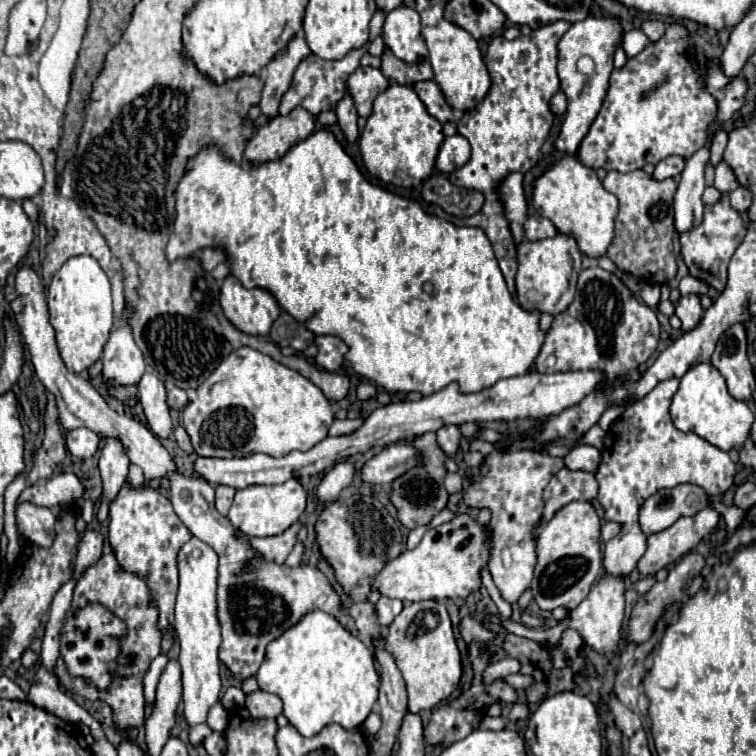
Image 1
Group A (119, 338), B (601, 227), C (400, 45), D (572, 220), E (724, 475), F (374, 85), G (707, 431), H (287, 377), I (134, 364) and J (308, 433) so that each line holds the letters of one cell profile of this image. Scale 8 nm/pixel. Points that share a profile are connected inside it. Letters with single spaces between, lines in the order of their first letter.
A I
B D
C
E
F
G
H J

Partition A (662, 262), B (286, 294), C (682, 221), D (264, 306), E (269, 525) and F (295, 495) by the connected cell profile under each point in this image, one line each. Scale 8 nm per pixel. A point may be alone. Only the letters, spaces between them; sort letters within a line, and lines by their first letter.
A
B
C
D
E F

